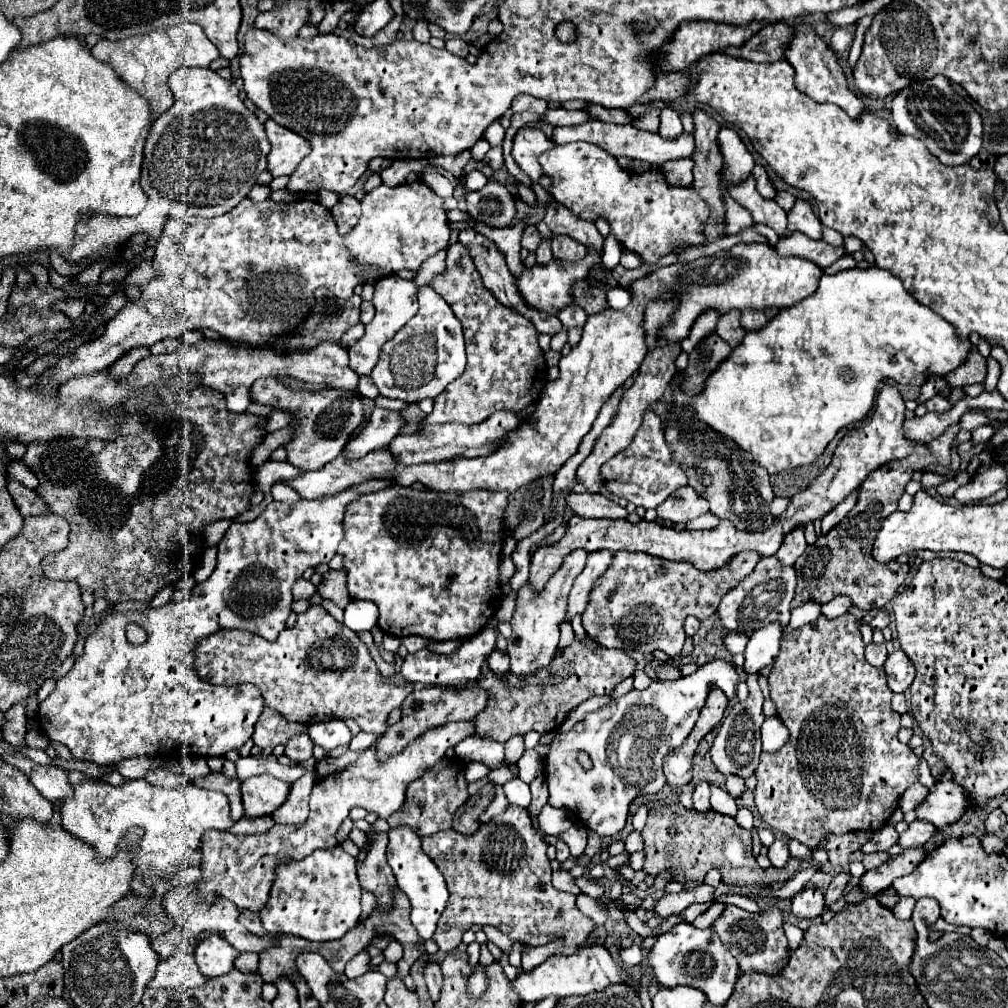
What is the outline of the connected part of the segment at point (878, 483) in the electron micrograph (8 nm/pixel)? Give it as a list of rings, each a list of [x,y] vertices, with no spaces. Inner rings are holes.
[[[896,459],[874,469],[874,473],[866,477],[860,487],[856,507],[830,533],[818,537],[818,541],[808,545],[802,557],[798,557],[794,565],[798,573],[798,587],[792,599],[792,607],[800,607],[806,601],[824,605],[836,595],[848,595],[856,607],[876,611],[894,597],[896,589],[906,581],[910,565],[896,561],[874,561],[872,547],[878,529],[882,529],[882,521],[898,509],[898,499],[904,493],[906,483],[912,479],[912,473],[914,469],[910,467],[908,459]]]

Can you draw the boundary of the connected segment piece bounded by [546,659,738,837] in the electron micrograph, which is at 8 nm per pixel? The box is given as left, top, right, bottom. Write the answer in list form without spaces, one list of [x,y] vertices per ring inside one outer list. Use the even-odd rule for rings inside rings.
[[[716,659],[698,667],[698,671],[688,677],[680,677],[678,681],[652,681],[648,689],[644,691],[632,689],[630,693],[612,699],[608,707],[588,713],[584,721],[574,725],[568,733],[558,733],[556,739],[550,743],[546,755],[546,783],[550,789],[548,803],[552,807],[570,809],[582,823],[590,825],[602,837],[618,835],[620,829],[626,825],[626,815],[632,799],[638,795],[654,795],[662,791],[662,787],[666,785],[666,777],[662,773],[662,757],[668,751],[680,747],[686,735],[692,731],[698,713],[706,701],[708,687],[716,685],[726,693],[728,699],[732,699],[736,695],[736,683],[738,683],[736,667],[730,665],[728,661]],[[578,751],[590,753],[590,759],[594,763],[592,771],[582,769],[582,765],[578,763]]]

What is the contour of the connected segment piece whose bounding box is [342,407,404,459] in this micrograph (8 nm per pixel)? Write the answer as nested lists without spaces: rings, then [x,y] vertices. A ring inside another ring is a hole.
[[[376,407],[372,415],[366,419],[362,431],[346,443],[346,449],[342,451],[342,455],[350,459],[358,459],[368,455],[370,451],[382,449],[398,435],[402,425],[404,425],[404,419],[400,417],[400,413]]]

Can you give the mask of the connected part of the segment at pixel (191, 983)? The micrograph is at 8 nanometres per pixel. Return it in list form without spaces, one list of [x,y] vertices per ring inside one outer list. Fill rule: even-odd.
[[[176,951],[170,959],[160,961],[156,967],[156,975],[150,979],[148,987],[156,989],[172,989],[172,987],[202,987],[206,983],[206,975],[200,973],[194,955],[188,951]]]

